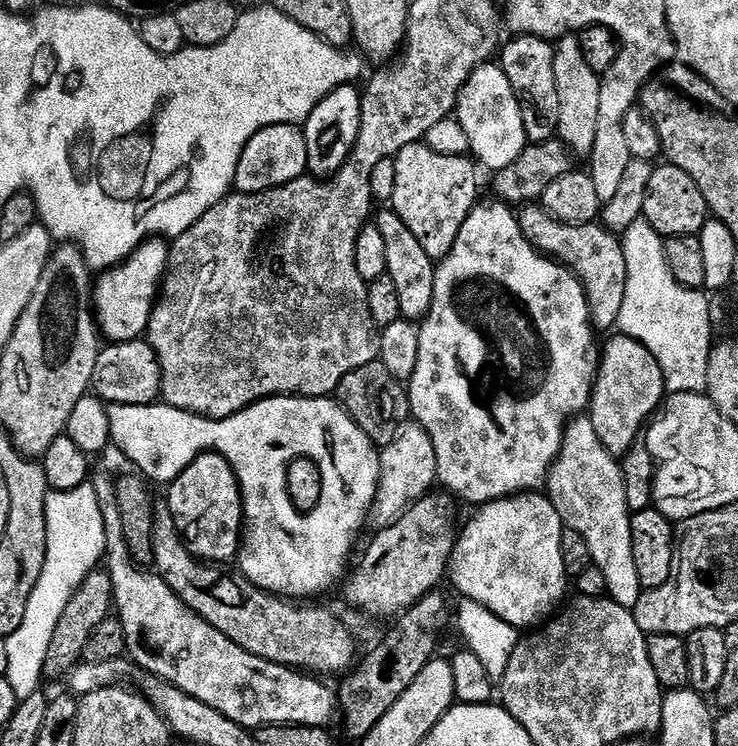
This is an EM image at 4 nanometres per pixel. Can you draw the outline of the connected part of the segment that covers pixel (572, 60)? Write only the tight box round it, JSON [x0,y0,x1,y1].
[554,34,602,157]

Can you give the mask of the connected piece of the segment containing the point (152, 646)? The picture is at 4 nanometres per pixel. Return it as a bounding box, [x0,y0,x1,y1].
[90,470,338,730]

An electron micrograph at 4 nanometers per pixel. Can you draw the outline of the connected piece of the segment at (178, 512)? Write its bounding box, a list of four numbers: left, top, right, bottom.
[166,452,244,565]

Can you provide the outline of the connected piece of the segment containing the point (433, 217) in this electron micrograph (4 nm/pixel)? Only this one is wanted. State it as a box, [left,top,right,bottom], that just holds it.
[390,142,477,262]

